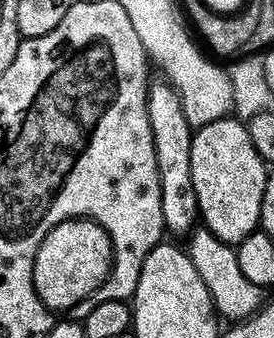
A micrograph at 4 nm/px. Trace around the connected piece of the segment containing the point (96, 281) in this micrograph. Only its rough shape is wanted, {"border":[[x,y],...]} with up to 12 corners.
{"border":[[62,221],[35,252],[35,294],[69,309],[110,276],[111,240]]}

